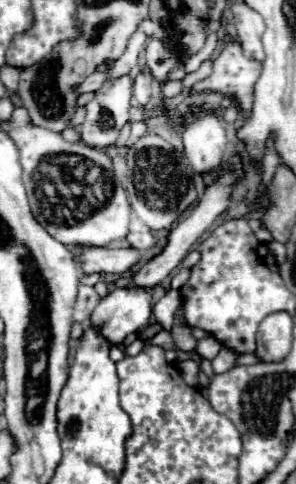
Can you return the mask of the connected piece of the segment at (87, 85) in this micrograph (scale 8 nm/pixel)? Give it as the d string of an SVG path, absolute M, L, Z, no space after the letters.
M92 73L90 77L86 77L80 85L74 87L76 95L82 95L82 93L92 93L100 87L100 83L104 83L104 79L108 79L108 75L100 75L100 73Z

